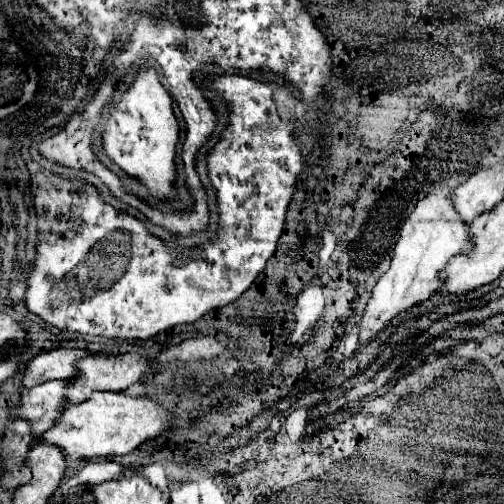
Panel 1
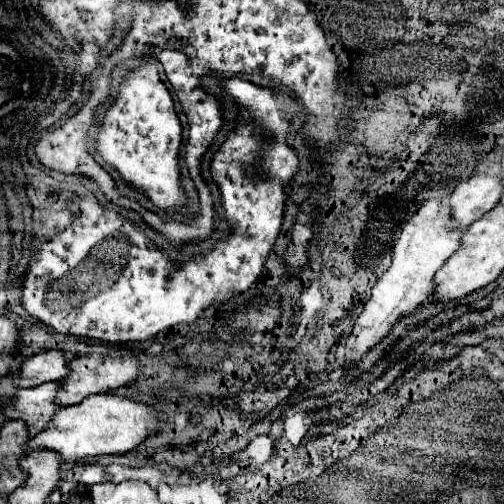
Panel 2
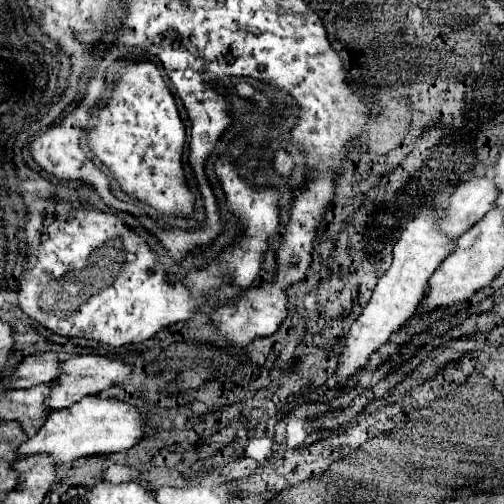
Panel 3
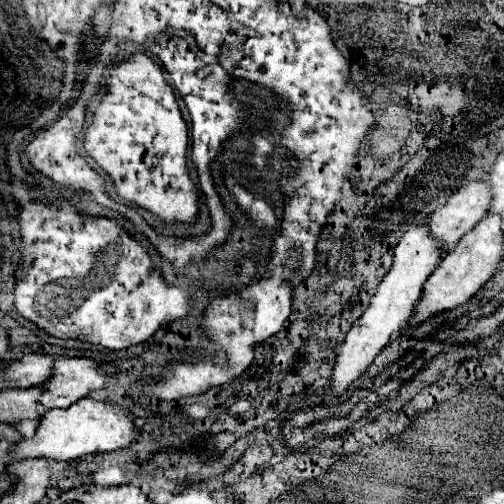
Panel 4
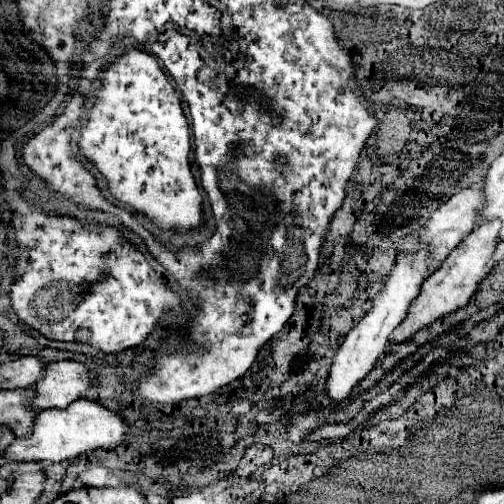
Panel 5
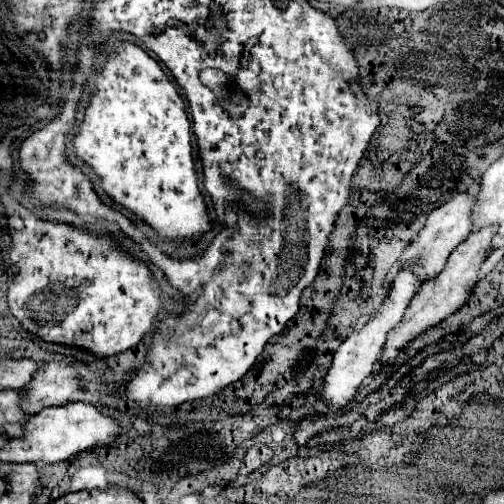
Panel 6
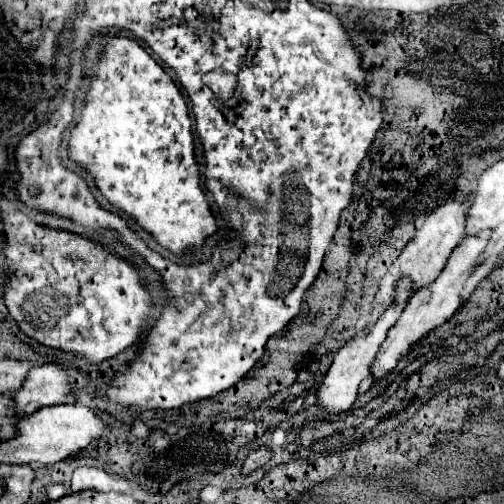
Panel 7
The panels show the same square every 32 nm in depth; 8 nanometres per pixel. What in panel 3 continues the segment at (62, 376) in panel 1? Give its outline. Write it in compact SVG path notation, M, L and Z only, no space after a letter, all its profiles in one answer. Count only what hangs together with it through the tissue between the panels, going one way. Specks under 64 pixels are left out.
M56 352L32 354L26 356L10 376L10 388L32 388L38 384L48 384L56 380L60 372L60 360Z

